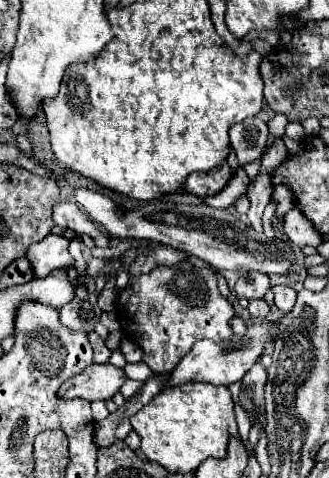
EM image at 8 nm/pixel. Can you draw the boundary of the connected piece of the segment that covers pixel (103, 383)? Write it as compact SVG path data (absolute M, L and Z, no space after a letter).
M93 363L73 379L67 379L59 387L57 395L63 399L79 397L85 401L109 401L121 389L125 379L125 371L113 367L111 363Z

